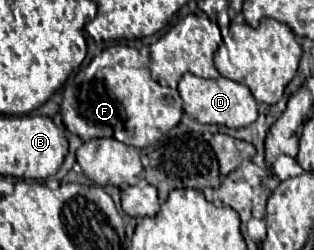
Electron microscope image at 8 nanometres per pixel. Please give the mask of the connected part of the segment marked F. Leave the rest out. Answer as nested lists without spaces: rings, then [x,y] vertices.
[[[113,45],[107,47],[101,55],[97,55],[87,69],[77,71],[77,75],[65,85],[63,89],[63,103],[61,103],[61,115],[65,127],[79,135],[83,141],[95,139],[95,137],[117,137],[125,145],[133,147],[149,147],[157,143],[169,129],[173,129],[181,117],[183,117],[183,101],[177,93],[177,89],[163,87],[149,75],[149,59],[143,57],[135,47],[127,45]]]

